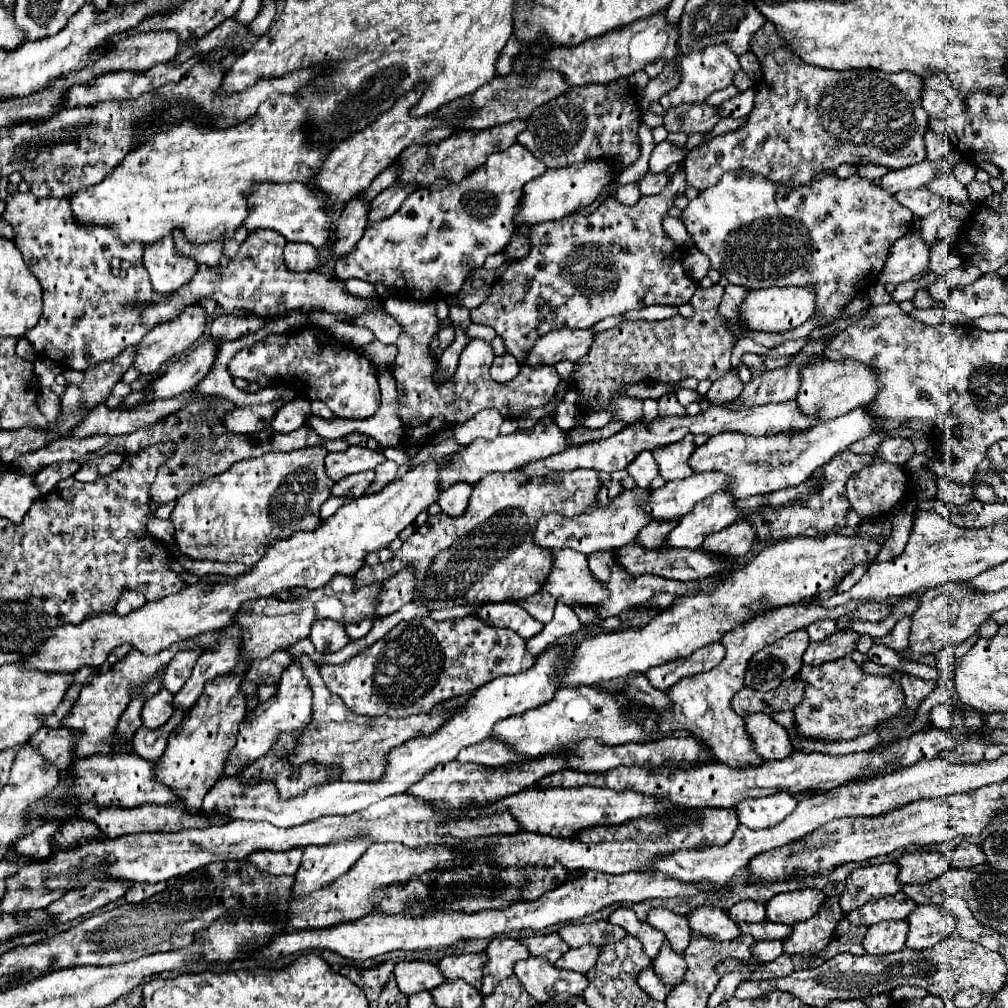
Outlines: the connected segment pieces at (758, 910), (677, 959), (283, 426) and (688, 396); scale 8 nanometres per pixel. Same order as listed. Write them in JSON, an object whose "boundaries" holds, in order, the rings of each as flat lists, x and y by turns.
{"boundaries":[[[740,901,736,903,730,911,728,911,730,919,734,919,736,923,758,923,758,921,764,921,766,919,766,911,764,911,764,905,762,903,756,903,756,901]],[[668,943,662,945,658,957,652,961,652,967,656,975,666,983,666,985,678,985,686,973,686,961,684,955,674,953]],[[298,399,298,401,294,401,294,403,288,403,288,405,282,407,280,413,276,413,276,417,270,421,270,429,278,431,278,433,290,433,290,431,302,427,304,419,308,417,306,413,310,413,310,401]],[[680,389,678,393,676,393,676,397,678,397,678,403,680,405,688,405,688,403,694,403,694,401,698,401,700,405,712,405,710,403,710,399,706,399,706,395,700,395,698,391,692,391,692,389]]]}

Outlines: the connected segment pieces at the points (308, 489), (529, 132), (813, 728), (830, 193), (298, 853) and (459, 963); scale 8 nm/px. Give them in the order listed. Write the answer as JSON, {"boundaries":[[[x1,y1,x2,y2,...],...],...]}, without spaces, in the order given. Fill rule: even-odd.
{"boundaries":[[[304,447,294,453,266,453,262,457,240,461,232,465,226,473,218,477,208,477,202,485,194,485,190,493,182,495,176,501,172,521,176,527,176,543,182,553,192,559,208,559,208,561,222,561,222,563,246,563,254,565,266,553,268,545,274,541,290,537,296,531,314,531,322,525,318,515,320,505,330,499,330,489,334,481,326,477,324,469,324,447]],[[618,79,608,85,582,85,578,89,570,89,536,109,528,117,528,129,518,135,518,143,544,161,546,167,568,167,602,155,624,157,618,163,620,167,626,167,636,161,638,125,640,109,636,107,632,89,626,79]],[[848,659,828,661,826,665,800,669,806,681,804,699,794,707,794,727,802,739,818,741,844,741,856,739,876,729,882,721,894,719,904,709,904,693,898,683,888,677,868,675,862,667]],[[738,169,722,175,718,185,700,191,700,195,682,211,682,221,696,247,708,255,710,265,730,283,746,289,786,285,812,287,816,291,816,309,822,311,826,319,832,319,848,299,872,287,894,241,910,233,914,213,904,205,898,205,892,193,886,193,874,181,858,175,838,179,832,173,818,173,810,185,782,189,782,185,774,185,772,181,766,181,766,177,758,177,758,173]],[[302,849,252,853,246,861,252,863,262,873,270,873,270,875,296,875,296,871,300,867,300,861,302,861]],[[466,953,466,955,448,955,438,967,448,981,462,979,468,985,480,989,482,985,482,969,486,967,486,953]]]}

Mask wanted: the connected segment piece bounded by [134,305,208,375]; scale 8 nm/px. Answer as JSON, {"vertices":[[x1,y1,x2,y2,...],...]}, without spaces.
{"vertices":[[190,305,190,309,186,309,186,313,182,313,182,317,178,317,178,321,170,321,170,325,158,325,158,329,152,329,138,343,138,351,136,351,136,357,134,357,134,367,138,371,142,371,144,375,156,373,160,369,160,365,166,363,170,357,180,355,180,353,188,351,190,347,194,347,194,343,198,343,204,337,206,325,208,325,206,309,202,305]]}

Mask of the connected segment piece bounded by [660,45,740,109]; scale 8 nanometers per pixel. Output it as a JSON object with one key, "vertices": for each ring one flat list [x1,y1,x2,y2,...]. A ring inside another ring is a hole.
{"vertices":[[710,45,710,47,704,47,700,51,692,51,688,55,684,55,678,61,676,67,678,67,682,79,680,79,680,83,672,91,668,91,666,95,662,95,660,105,664,109,672,109,674,105,682,105,682,103,700,103,700,101,706,101,714,91,732,85,734,73,740,69,740,61,738,61,736,53,732,53,730,49,726,49,726,45]]}

